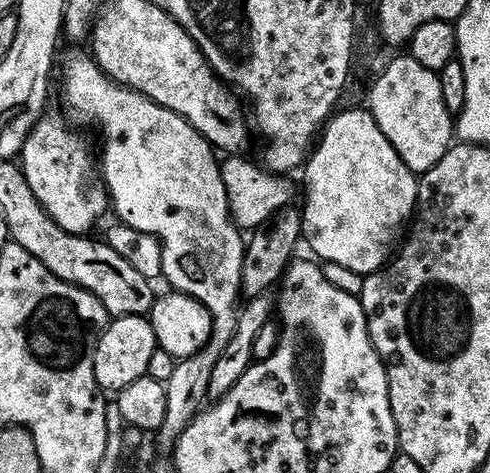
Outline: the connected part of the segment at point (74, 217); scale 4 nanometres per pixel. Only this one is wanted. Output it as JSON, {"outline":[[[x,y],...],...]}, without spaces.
{"outline":[[[48,113],[35,123],[29,136],[25,140],[21,151],[21,169],[29,188],[33,188],[33,196],[45,208],[45,212],[61,228],[65,228],[70,234],[86,235],[87,230],[103,213],[108,213],[109,199],[107,185],[103,183],[100,163],[97,154],[91,151],[91,146],[85,139],[79,138],[78,129],[70,130],[57,115]]]}

